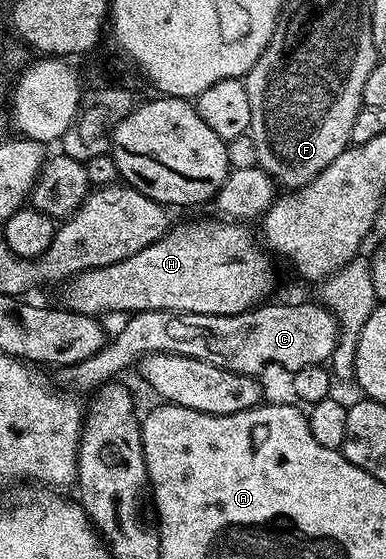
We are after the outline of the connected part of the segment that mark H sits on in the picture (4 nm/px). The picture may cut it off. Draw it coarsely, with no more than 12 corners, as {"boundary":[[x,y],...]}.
{"boundary":[[246,223],[172,227],[62,307],[241,314],[275,284]]}

